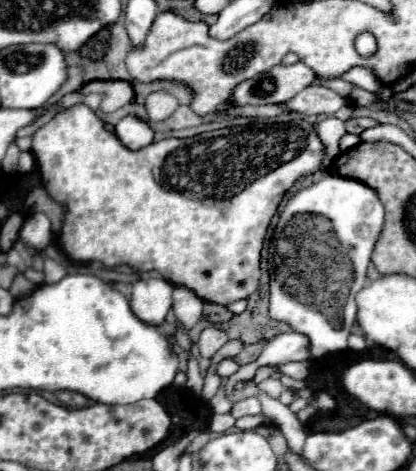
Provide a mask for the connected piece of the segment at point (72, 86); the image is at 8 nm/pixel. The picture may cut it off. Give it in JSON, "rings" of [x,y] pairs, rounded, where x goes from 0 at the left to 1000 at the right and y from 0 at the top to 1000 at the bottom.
{"rings":[[[166,144],[166,166],[156,170],[156,178],[118,208],[118,217],[103,225],[103,229],[94,229],[94,238],[103,238],[118,221],[132,221],[132,217],[142,217],[156,200],[166,200],[166,195],[180,195],[180,191],[190,191],[190,183],[200,178],[200,170],[195,170],[195,149],[190,144]]]}

